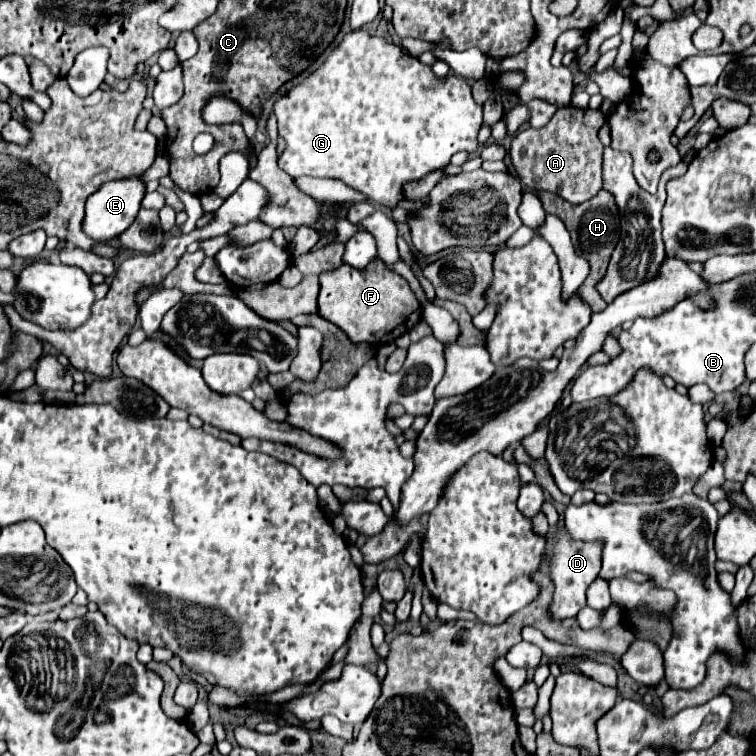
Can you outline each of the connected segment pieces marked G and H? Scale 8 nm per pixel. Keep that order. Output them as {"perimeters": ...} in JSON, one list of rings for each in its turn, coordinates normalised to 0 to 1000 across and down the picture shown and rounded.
{"perimeters":[[[[470,38],[443,62],[435,78],[377,126],[366,126],[361,147],[369,160],[369,179],[380,194],[369,208],[369,221],[388,237],[398,231],[443,234],[483,255],[491,266],[522,274],[533,263],[530,247],[573,224],[589,221],[604,200],[631,197],[631,173],[639,165],[636,139],[623,128],[623,112],[612,102],[578,102],[562,86],[515,57],[509,49]]],[[[795,250],[784,263],[779,263],[776,269],[769,269],[769,271],[755,271],[750,269],[745,261],[737,261],[731,255],[710,255],[721,279],[724,282],[734,282],[739,284],[747,295],[750,295],[750,303],[755,308],[755,316],[758,316],[758,324],[761,324],[761,332],[766,332],[766,337],[776,340],[779,348],[782,348],[782,364],[774,369],[771,376],[766,380],[766,390],[769,396],[776,398],[784,413],[792,413],[803,406],[803,401],[795,396],[795,390],[790,388],[787,377],[790,372],[800,364],[803,358],[803,351],[806,351],[806,340],[813,329],[813,321],[819,319],[819,311],[821,311],[821,284],[819,284],[819,274],[813,269],[813,261]]]]}

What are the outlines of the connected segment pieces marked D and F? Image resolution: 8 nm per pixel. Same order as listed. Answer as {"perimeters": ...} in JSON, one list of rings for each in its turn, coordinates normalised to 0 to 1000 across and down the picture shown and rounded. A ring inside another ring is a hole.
{"perimeters":[[[[737,700],[731,705],[729,726],[724,729],[724,745],[729,750],[729,766],[734,771],[731,798],[726,800],[729,813],[737,819],[763,813],[776,800],[776,779],[795,753],[792,718],[769,718],[769,716],[755,713],[755,708],[747,700]]],[[[496,340],[485,353],[470,356],[459,348],[446,356],[422,364],[422,417],[459,440],[467,454],[493,454],[509,456],[525,446],[541,440],[552,425],[557,425],[557,403],[546,390],[541,374],[520,361],[501,340]],[[544,422],[549,422],[544,427]]]]}

